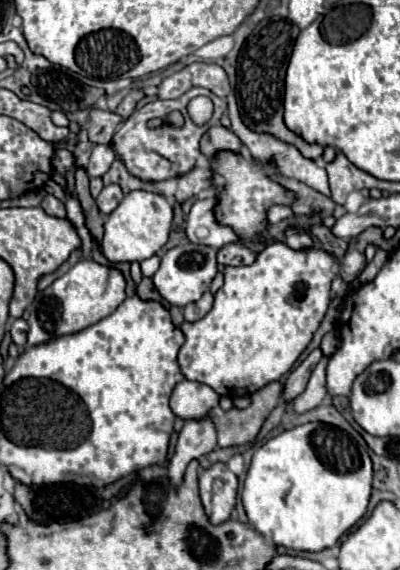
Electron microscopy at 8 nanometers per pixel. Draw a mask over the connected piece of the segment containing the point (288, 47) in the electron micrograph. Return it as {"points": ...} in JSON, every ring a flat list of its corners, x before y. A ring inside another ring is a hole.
{"points":[[270,17,260,21,252,35,244,41,238,61,236,61,236,101,240,107,240,117,252,131,258,133,270,133,276,139,282,139,286,143,294,143,306,159,318,159,322,157,324,149,320,145,308,145,304,139,300,139,296,133,292,133,284,121,282,121,282,103,284,103,284,75,288,67,288,59,292,55,294,41,298,37,300,29,290,23,286,17]]}

